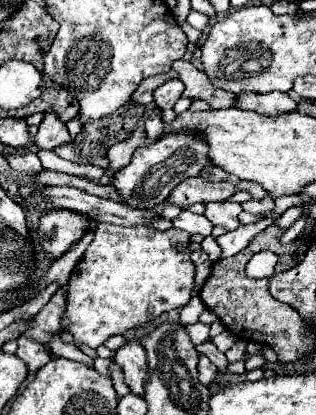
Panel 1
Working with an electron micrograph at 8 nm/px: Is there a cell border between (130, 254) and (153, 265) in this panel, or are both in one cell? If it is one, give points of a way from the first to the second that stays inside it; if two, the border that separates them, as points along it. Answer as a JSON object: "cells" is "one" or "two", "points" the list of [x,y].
{"cells":"one","points":[[139,269]]}

